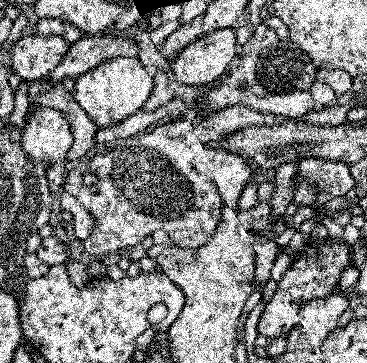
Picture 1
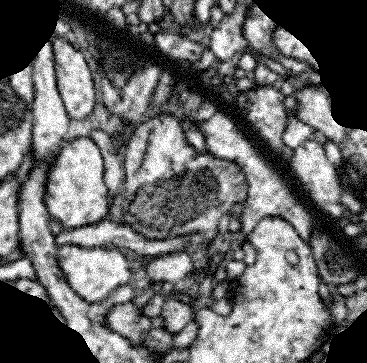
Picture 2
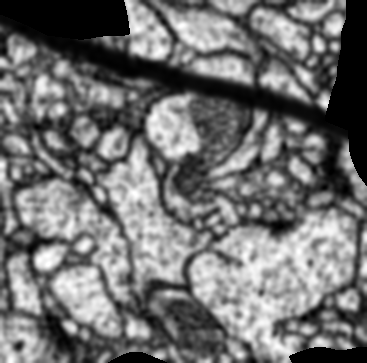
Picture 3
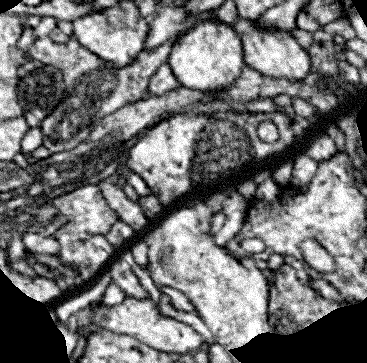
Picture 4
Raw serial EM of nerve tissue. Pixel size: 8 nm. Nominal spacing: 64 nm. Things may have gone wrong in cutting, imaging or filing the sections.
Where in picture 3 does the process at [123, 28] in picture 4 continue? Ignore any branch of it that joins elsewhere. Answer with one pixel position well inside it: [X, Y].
[147, 37]

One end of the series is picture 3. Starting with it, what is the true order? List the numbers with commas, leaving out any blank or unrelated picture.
3, 2, 1, 4

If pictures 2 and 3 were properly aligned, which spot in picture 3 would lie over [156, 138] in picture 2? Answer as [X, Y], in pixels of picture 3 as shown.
[167, 118]

